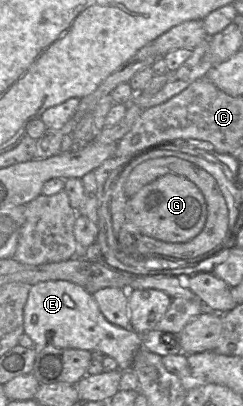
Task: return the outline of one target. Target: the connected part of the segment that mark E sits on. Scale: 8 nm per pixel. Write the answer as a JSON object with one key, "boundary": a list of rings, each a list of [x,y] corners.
{"boundary":[[[45,281],[31,286],[24,307],[23,327],[36,348],[54,346],[100,351],[114,358],[121,371],[132,368],[133,360],[142,348],[142,335],[130,327],[121,328],[109,322],[92,294],[70,281]]]}

